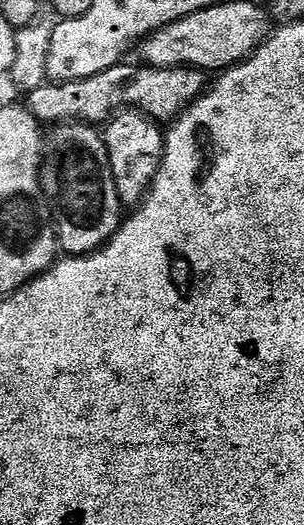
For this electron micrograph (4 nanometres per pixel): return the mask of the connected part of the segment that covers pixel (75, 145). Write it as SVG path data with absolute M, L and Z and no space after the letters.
M65 123L52 131L55 132L49 135L49 158L41 172L41 191L51 198L55 210L55 238L68 256L92 255L110 242L125 218L107 146L102 134L86 123Z

